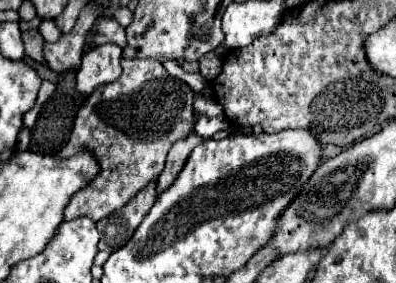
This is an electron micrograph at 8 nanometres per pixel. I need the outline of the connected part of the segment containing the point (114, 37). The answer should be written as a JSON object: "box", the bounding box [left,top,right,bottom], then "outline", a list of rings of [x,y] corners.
{"box":[91,17,125,47],"outline":[[[99,17],[95,21],[95,35],[91,39],[91,45],[105,45],[105,43],[117,43],[123,47],[125,43],[125,29],[109,17]]]}

